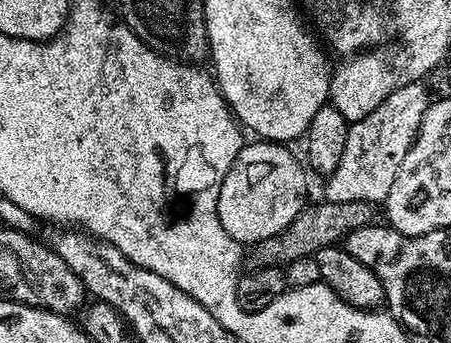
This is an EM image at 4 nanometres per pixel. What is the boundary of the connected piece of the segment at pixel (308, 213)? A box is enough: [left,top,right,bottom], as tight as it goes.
[248,201,375,268]

